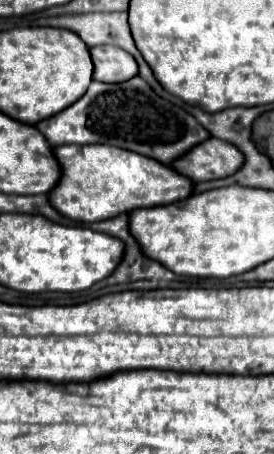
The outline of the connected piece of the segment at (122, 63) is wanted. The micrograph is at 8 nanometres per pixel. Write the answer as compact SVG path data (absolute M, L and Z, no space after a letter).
M95 46L89 52L95 66L93 78L99 82L125 82L139 72L135 58L121 48Z

